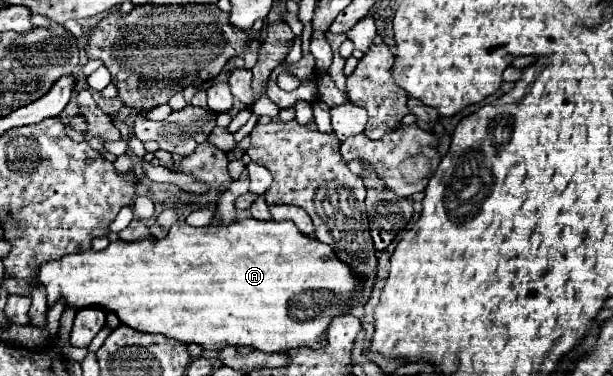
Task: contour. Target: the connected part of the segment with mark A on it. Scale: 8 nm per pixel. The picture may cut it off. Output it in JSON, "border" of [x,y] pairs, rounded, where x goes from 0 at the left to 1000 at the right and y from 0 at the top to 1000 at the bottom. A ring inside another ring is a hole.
{"border":[[[290,585],[264,638],[232,644],[179,644],[166,670],[140,665],[131,676],[104,681],[91,697],[65,707],[59,761],[72,761],[78,777],[78,819],[104,793],[108,819],[170,819],[186,830],[192,851],[225,883],[264,888],[271,899],[323,915],[333,931],[362,931],[365,920],[408,920],[427,936],[467,936],[476,926],[502,920],[525,926],[532,899],[535,851],[483,851],[470,809],[483,782],[532,771],[542,782],[571,782],[581,761],[581,734],[558,702],[542,660],[509,638],[486,617],[476,590],[424,590],[424,585],[385,585],[372,601],[316,606],[300,585]]]}

